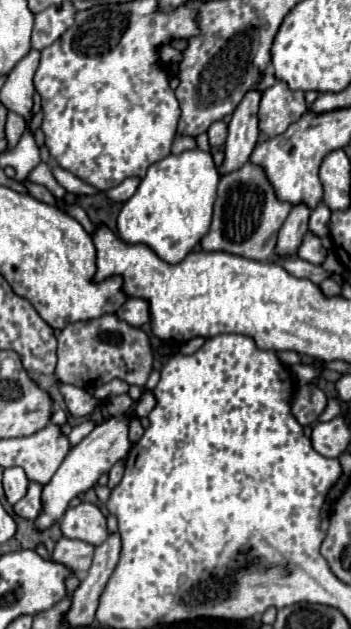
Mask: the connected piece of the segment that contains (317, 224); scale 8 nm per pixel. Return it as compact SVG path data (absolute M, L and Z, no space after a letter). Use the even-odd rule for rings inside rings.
M319 202L317 208L311 210L311 218L309 218L309 228L311 228L311 232L315 232L317 236L325 236L325 234L327 234L329 214L331 214L331 210L329 210L323 202Z

